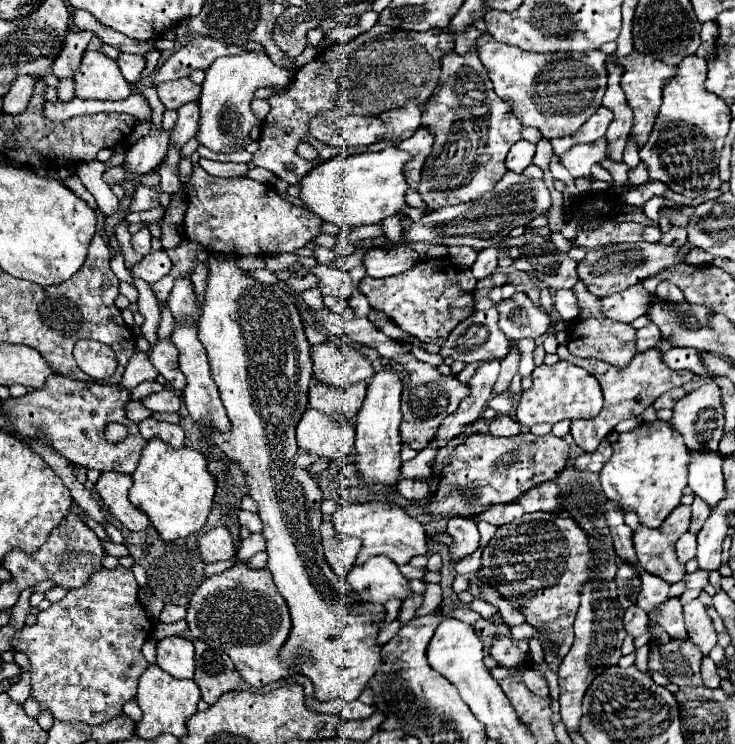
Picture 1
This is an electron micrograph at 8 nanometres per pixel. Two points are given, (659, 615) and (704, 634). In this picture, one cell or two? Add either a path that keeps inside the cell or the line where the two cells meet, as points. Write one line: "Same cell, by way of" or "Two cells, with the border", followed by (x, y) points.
Two cells, with the border (683, 607), (683, 615), (688, 638)

